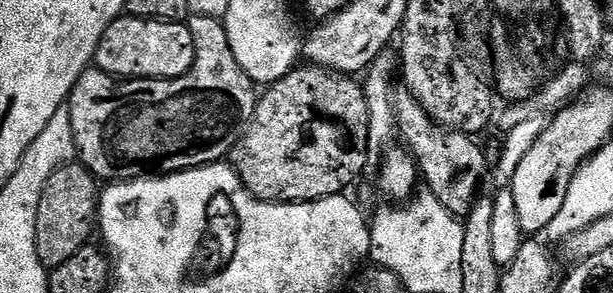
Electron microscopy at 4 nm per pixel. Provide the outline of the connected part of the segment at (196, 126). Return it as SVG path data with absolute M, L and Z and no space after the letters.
M192 16L189 21L191 31L195 35L195 62L193 67L185 75L174 77L173 79L149 79L148 77L137 77L134 79L120 79L110 77L97 67L88 68L86 73L79 76L79 82L73 87L69 98L69 108L73 119L73 139L78 156L82 164L86 165L90 173L94 173L96 178L107 183L117 181L133 181L136 177L146 177L148 175L166 175L169 173L180 173L186 169L200 169L202 165L214 165L222 162L235 148L235 144L246 133L247 128L257 116L257 85L238 65L233 51L230 49L229 35L226 33L224 22L218 17Z

